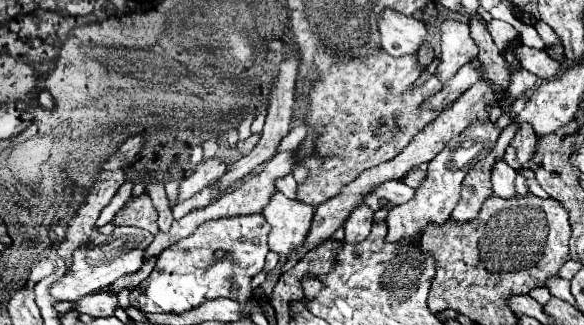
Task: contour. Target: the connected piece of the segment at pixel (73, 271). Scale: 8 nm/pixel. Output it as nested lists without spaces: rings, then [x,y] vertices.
[[[116,227],[110,235],[94,233],[86,245],[80,245],[72,253],[70,269],[50,287],[50,295],[56,301],[78,301],[106,285],[112,285],[118,277],[134,273],[144,263],[144,251],[134,247],[134,227]]]

